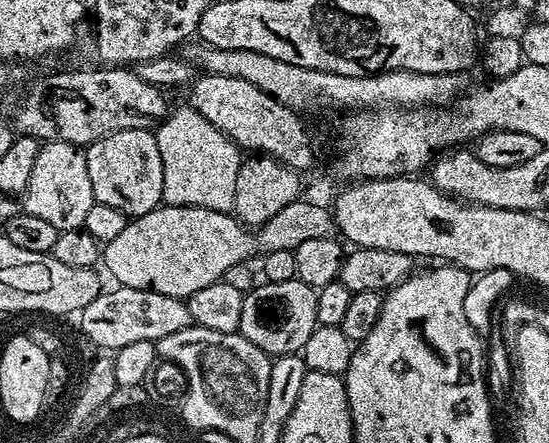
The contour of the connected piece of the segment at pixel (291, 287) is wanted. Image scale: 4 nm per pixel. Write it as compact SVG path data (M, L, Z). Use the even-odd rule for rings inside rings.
M296 278L287 282L261 282L245 293L239 329L247 342L255 342L271 358L292 356L304 349L307 338L319 327L315 314L317 289Z

